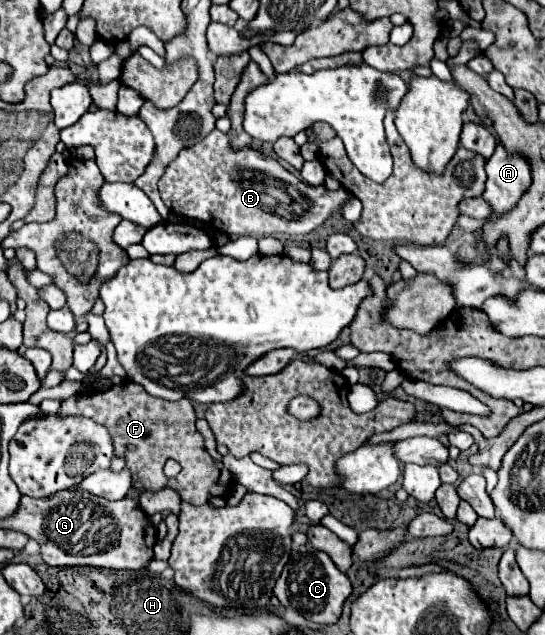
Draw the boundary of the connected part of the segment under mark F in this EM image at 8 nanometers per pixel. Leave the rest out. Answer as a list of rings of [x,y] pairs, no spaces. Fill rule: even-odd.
[[[128,380],[106,392],[92,392],[88,396],[76,394],[62,402],[60,414],[82,414],[102,426],[108,426],[114,440],[114,454],[126,458],[126,468],[144,484],[142,490],[172,486],[182,500],[194,506],[206,504],[212,496],[224,496],[228,492],[228,486],[218,484],[220,468],[204,448],[204,438],[196,430],[196,414],[188,398],[176,402],[152,398],[144,386]],[[168,458],[176,458],[182,466],[178,478],[164,476],[162,468]]]

